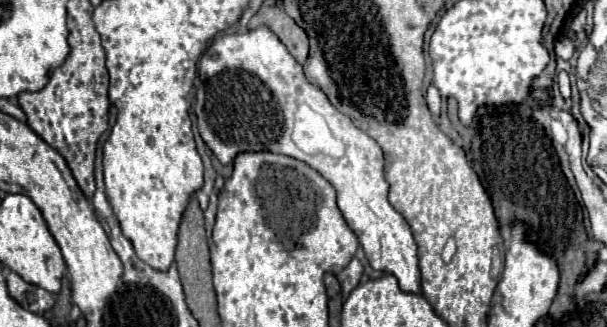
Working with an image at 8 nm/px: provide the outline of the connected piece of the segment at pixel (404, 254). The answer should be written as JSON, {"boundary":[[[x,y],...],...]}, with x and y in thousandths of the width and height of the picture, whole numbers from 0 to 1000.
{"boundary":[[[422,83],[409,101],[386,101],[386,107],[362,107],[333,168],[326,199],[326,272],[323,272],[323,315],[320,346],[326,358],[326,401],[336,437],[349,456],[366,505],[386,492],[389,474],[405,462],[445,462],[465,468],[474,480],[488,480],[521,517],[534,547],[540,547],[554,590],[557,590],[557,633],[586,713],[593,749],[600,755],[603,792],[610,798],[613,823],[649,835],[656,865],[672,896],[692,890],[692,829],[689,829],[689,780],[685,743],[669,688],[666,664],[639,621],[639,578],[633,547],[633,468],[626,443],[593,401],[577,358],[563,352],[534,278],[504,248],[498,199],[474,162],[471,138],[442,89]]]}

